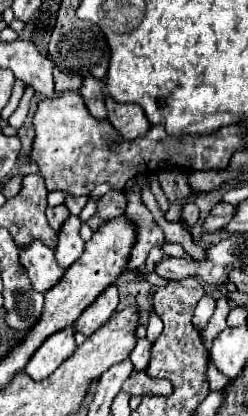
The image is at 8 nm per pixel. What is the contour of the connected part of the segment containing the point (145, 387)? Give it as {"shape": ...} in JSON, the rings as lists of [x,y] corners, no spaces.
{"shape":[[[133,371],[131,377],[123,383],[123,391],[129,395],[139,395],[139,397],[155,395],[155,393],[169,397],[173,393],[173,385],[171,381],[149,377],[147,371]]]}

